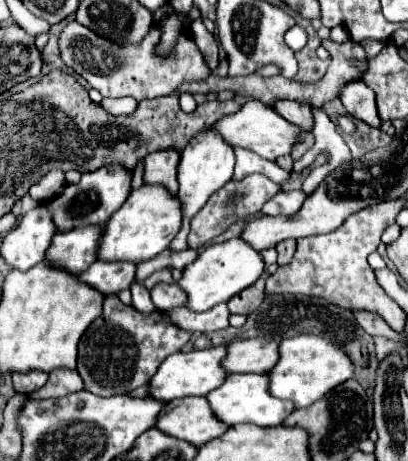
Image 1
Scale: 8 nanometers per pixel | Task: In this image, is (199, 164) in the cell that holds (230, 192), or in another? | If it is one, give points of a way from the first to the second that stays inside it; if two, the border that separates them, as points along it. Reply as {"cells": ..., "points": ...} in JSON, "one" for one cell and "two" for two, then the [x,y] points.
{"cells":"two","points":[[190,230],[191,219],[203,208],[209,197],[233,178]]}

